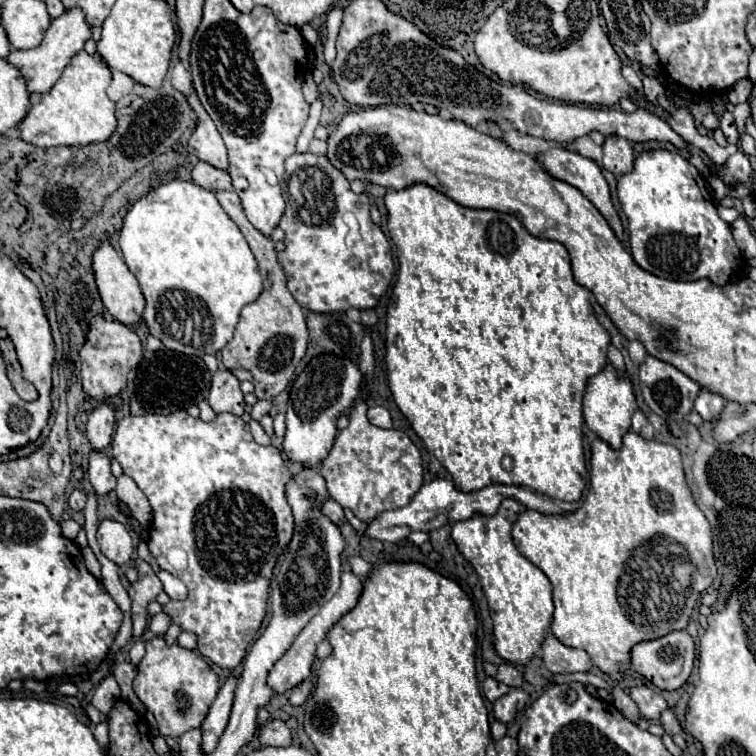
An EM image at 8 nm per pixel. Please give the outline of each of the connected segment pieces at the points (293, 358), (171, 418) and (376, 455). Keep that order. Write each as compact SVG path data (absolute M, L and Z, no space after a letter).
M216 191L216 199L222 205L222 209L228 213L228 217L240 227L244 239L248 241L260 273L264 277L264 291L260 293L260 297L246 305L240 313L240 321L236 325L234 337L232 341L222 349L222 363L226 369L246 369L252 373L252 383L256 387L256 397L258 399L274 399L278 393L282 393L288 383L292 381L292 375L298 367L298 363L302 361L304 353L306 353L306 345L308 345L308 329L306 329L306 317L302 307L292 299L292 295L286 289L286 279L282 273L282 267L276 261L276 249L274 249L274 241L264 239L264 235L260 235L260 231L256 231L242 207L240 207L240 199L234 191Z
M180 409L170 415L148 413L124 417L112 437L112 457L122 465L124 473L134 479L152 505L148 541L152 557L160 569L178 575L188 587L184 601L168 601L162 611L182 631L198 637L196 651L202 657L220 669L236 669L264 621L274 565L294 533L294 517L286 501L290 471L282 453L272 445L258 445L248 425L232 413L220 413L214 421L204 423Z
M360 397L350 413L350 425L336 435L334 447L322 463L328 495L352 509L360 521L370 521L386 509L404 507L424 483L422 459L404 431L380 429L366 419L366 397Z

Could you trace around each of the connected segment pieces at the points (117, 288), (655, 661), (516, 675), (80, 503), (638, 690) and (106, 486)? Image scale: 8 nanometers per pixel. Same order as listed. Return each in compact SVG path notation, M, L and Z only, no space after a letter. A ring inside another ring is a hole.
M104 239L100 243L100 247L94 251L94 255L92 255L92 269L94 269L94 279L96 279L96 285L98 285L98 293L102 297L104 307L108 309L108 313L114 319L118 319L120 323L126 323L126 325L138 323L142 319L142 311L144 311L142 291L138 287L136 277L132 275L132 271L128 269L128 265L124 263L120 253L112 247L112 243L108 239Z
M682 629L682 631L670 631L664 637L652 639L652 641L642 641L636 643L630 651L630 667L640 673L642 677L646 677L648 681L652 681L658 689L666 689L666 691L674 691L678 687L682 687L686 683L686 679L692 673L694 667L694 641L692 637Z
M502 663L498 667L496 679L502 681L502 683L506 683L508 687L520 687L524 683L524 677L522 677L520 669L516 665L512 665L512 663Z
M74 489L74 491L70 493L70 497L68 497L68 505L70 505L74 511L82 511L84 505L86 505L86 495L84 495L84 491Z
M646 685L634 687L634 689L630 691L630 697L632 697L632 701L638 705L642 717L648 719L648 721L660 719L662 711L668 707L666 701L664 701L664 697L658 695L654 689L646 687Z
M98 451L90 453L88 475L96 495L108 495L116 487L116 479L110 473L110 459L106 457L106 453L98 453Z

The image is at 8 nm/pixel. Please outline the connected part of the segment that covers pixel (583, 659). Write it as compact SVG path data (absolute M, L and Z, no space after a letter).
M546 635L540 655L550 673L578 673L592 671L594 667L584 649L566 647L554 635Z

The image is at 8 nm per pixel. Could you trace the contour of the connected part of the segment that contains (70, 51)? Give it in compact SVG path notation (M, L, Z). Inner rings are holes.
M68 9L64 15L52 19L46 35L44 35L44 41L34 47L34 49L28 49L28 51L12 51L6 61L10 65L14 65L22 77L26 79L26 87L28 87L28 93L32 97L40 97L44 93L48 93L56 81L60 79L62 75L62 69L70 63L72 55L76 55L76 51L82 51L84 47L84 41L90 37L90 25L84 21L84 13L82 11L76 11L76 9Z

